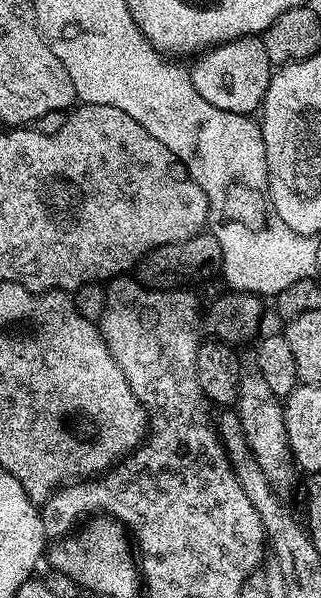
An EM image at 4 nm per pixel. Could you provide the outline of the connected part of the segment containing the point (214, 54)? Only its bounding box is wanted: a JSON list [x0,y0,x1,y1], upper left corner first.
[191,35,275,116]

